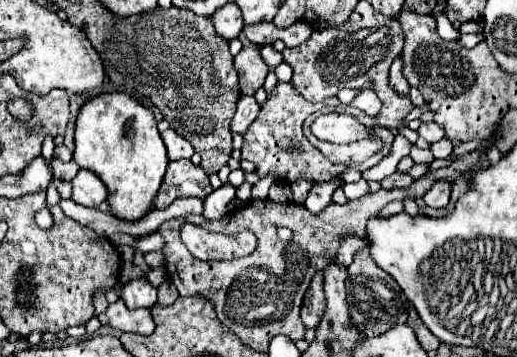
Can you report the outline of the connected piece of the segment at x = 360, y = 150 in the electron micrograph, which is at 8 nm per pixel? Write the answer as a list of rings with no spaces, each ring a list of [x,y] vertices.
[[[368,137],[368,139],[349,144],[332,144],[324,143],[322,147],[328,147],[328,159],[332,163],[350,163],[363,162],[382,148],[382,142],[379,142],[378,137]]]

